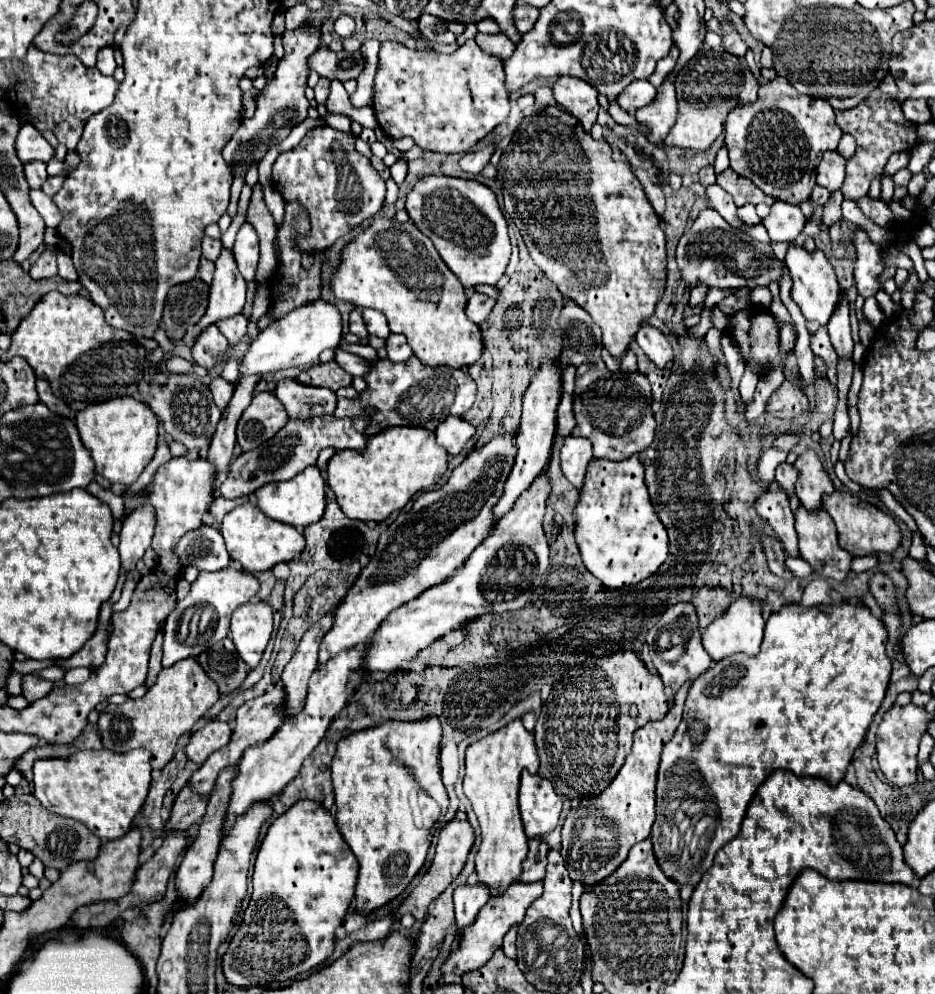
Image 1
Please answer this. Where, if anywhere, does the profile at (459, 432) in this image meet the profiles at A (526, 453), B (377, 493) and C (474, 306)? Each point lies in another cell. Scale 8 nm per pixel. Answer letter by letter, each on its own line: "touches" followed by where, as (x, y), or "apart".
A: apart
B: touches (440, 445)
C: apart

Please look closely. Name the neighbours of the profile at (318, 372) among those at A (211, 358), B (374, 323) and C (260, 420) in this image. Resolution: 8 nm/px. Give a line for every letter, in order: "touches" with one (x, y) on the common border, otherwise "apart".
A: apart
B: apart
C: apart

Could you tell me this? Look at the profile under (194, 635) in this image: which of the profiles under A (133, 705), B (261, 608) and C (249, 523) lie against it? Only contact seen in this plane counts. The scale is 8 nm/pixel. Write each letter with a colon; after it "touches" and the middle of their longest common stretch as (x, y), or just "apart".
A: touches (180, 660)
B: touches (233, 612)
C: touches (248, 571)

